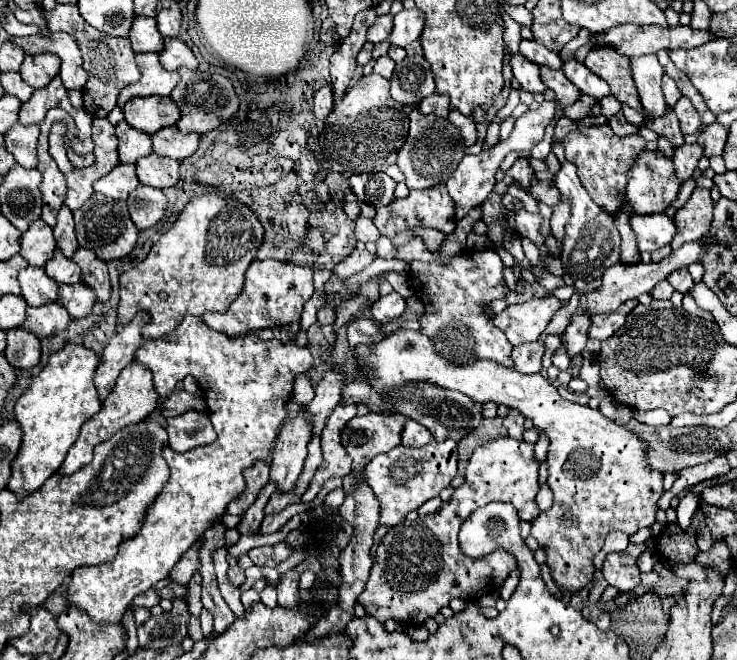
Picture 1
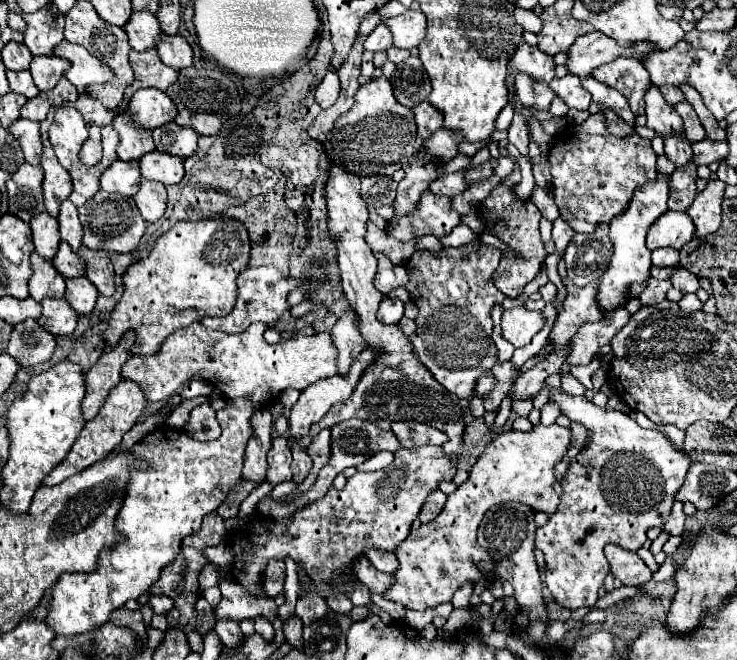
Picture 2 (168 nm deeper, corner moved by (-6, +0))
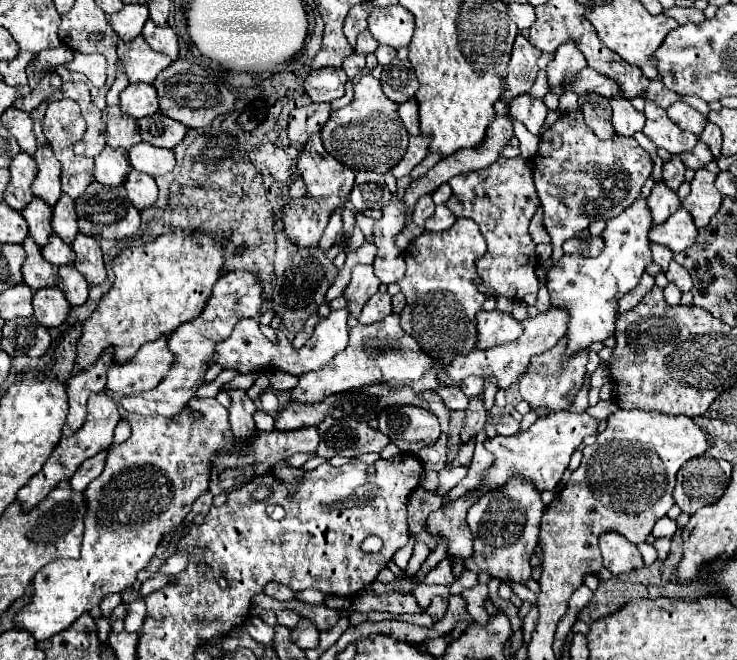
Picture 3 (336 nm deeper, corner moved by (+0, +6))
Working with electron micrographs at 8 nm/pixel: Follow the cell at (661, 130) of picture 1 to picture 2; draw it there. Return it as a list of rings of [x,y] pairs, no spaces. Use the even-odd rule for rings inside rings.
[[[665,137],[665,155],[675,163],[675,167],[681,167],[693,159],[691,143],[685,137]]]

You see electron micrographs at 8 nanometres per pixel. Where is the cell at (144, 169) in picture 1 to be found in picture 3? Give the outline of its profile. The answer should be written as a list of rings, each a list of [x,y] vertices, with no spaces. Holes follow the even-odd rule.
[[[139,143],[129,149],[131,167],[149,175],[163,175],[173,171],[175,155],[171,149],[157,149],[149,143]]]

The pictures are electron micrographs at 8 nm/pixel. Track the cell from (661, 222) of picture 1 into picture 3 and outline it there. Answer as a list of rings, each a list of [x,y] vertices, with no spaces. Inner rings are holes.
[[[677,209],[665,223],[653,225],[649,231],[649,241],[669,247],[673,253],[689,249],[697,239],[697,227],[687,209]]]

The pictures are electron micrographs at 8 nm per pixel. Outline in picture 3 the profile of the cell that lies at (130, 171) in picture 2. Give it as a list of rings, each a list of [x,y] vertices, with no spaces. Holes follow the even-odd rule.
[[[105,147],[95,157],[95,179],[107,187],[121,185],[129,171],[131,171],[131,167],[129,167],[129,159],[127,159],[127,149]]]

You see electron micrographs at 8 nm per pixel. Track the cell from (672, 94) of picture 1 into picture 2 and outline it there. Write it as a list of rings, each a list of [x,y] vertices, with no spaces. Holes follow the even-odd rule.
[[[663,85],[663,87],[661,87],[661,93],[663,93],[665,101],[671,103],[671,105],[677,105],[679,101],[685,99],[685,97],[683,97],[683,91],[681,91],[679,87],[675,87],[675,85]]]

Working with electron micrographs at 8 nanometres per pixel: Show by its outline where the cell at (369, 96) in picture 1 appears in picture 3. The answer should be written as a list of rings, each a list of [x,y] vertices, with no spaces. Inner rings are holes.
[[[361,75],[359,83],[355,85],[355,97],[353,101],[335,111],[325,127],[321,129],[321,139],[325,149],[345,167],[351,167],[353,171],[375,171],[375,173],[387,173],[391,167],[395,167],[401,157],[407,151],[407,129],[403,127],[397,107],[387,95],[381,91],[381,83],[373,75]]]

